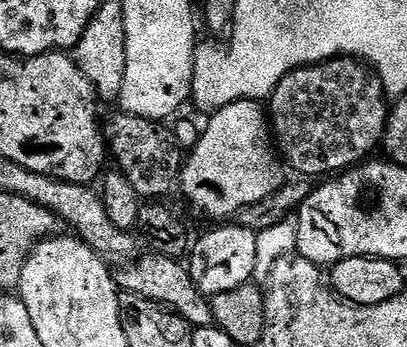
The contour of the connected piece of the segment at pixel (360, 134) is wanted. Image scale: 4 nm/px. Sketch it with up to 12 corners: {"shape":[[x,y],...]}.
{"shape":[[353,58],[291,70],[276,147],[310,178],[380,145],[379,75]]}

